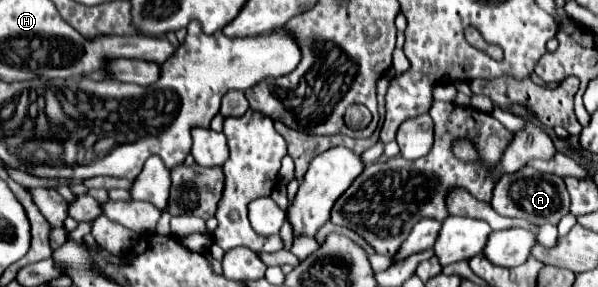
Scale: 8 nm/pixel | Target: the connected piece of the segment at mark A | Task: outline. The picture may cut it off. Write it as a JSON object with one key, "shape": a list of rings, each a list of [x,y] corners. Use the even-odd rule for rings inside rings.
{"shape":[[[523,167],[521,171],[503,175],[499,183],[495,185],[495,195],[491,199],[491,207],[497,213],[505,217],[527,219],[535,225],[543,225],[543,223],[557,225],[559,219],[569,213],[569,205],[571,205],[571,199],[569,199],[569,191],[565,187],[563,177],[541,173],[533,167]]]}

